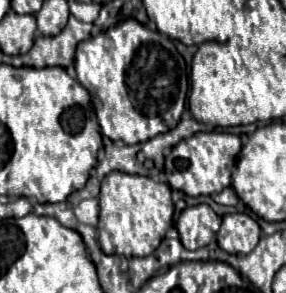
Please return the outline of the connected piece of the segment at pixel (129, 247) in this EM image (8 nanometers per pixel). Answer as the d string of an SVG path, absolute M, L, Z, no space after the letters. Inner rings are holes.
M110 172L102 180L100 190L100 224L98 242L102 252L116 256L148 256L162 242L166 230L172 226L174 204L170 200L170 186L154 182L146 176L124 172Z

